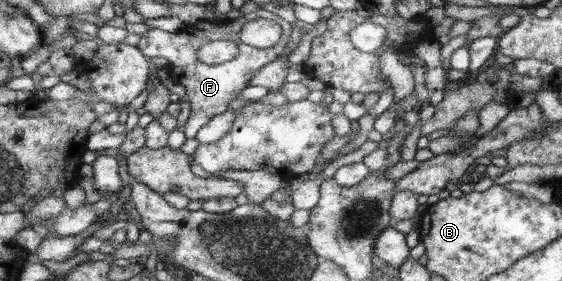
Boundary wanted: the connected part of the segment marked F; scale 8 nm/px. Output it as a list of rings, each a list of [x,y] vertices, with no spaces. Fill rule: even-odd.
[[[200,20],[197,25],[184,26],[177,32],[167,33],[161,29],[149,29],[143,33],[138,49],[148,57],[161,57],[167,60],[167,67],[170,79],[183,85],[188,95],[190,103],[190,117],[186,125],[182,128],[186,138],[196,138],[196,134],[206,126],[215,116],[231,109],[229,102],[237,99],[238,93],[251,83],[251,77],[259,72],[259,69],[276,61],[284,53],[285,47],[291,36],[291,23],[283,21],[283,37],[274,47],[270,49],[256,49],[242,43],[239,39],[242,21],[211,21]],[[226,40],[238,45],[238,53],[234,59],[227,61],[219,66],[205,66],[199,62],[196,52],[200,46],[211,41]]]

